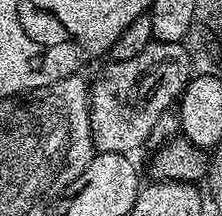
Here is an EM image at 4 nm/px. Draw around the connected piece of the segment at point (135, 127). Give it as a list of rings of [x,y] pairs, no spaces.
[[[174,58],[166,60],[168,64],[168,72],[140,72],[138,76],[142,76],[146,80],[132,80],[132,84],[126,90],[124,100],[118,102],[118,94],[116,92],[108,92],[108,88],[100,90],[100,82],[98,86],[90,86],[88,95],[88,111],[90,112],[90,124],[92,125],[92,145],[101,154],[127,154],[131,155],[132,150],[136,150],[141,145],[147,143],[150,136],[150,128],[154,128],[154,120],[158,120],[158,116],[162,116],[162,112],[166,112],[166,108],[170,108],[183,94],[188,82],[194,77],[194,62],[178,62]]]

